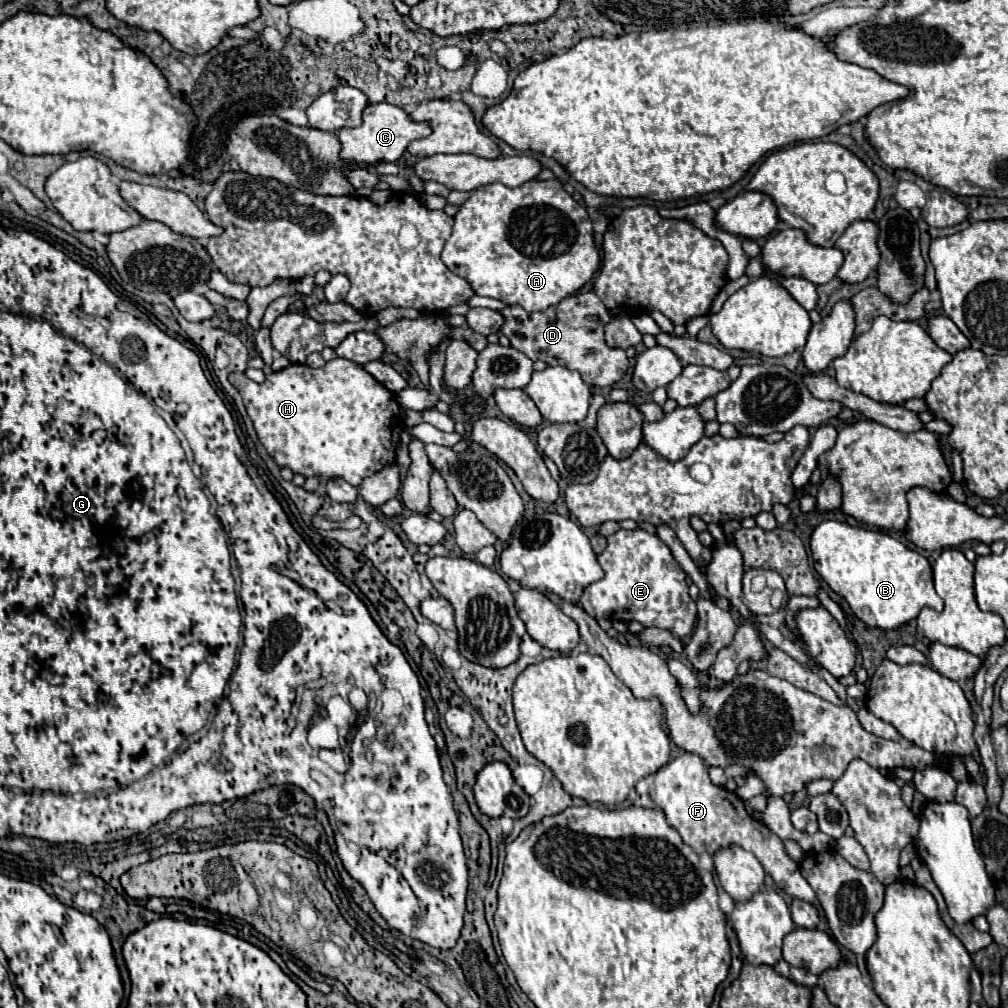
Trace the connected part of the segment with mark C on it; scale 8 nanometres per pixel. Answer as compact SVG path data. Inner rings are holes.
M369 104L365 108L365 114L363 114L363 124L357 126L357 128L345 128L345 130L339 130L337 136L343 144L341 148L341 158L347 158L347 160L355 160L359 164L375 164L375 162L397 162L407 146L413 142L413 140L419 140L419 138L425 138L431 134L431 126L429 122L415 122L411 120L411 116L401 108L401 106L395 106L395 104Z

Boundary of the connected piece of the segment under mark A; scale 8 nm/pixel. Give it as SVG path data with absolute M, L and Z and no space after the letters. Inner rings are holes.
M529 180L517 188L507 188L495 182L477 188L455 214L453 234L449 236L441 258L451 272L473 286L475 294L499 298L529 312L545 310L579 292L601 266L601 254L593 236L593 222L585 206L579 206L579 202L565 192L559 180Z

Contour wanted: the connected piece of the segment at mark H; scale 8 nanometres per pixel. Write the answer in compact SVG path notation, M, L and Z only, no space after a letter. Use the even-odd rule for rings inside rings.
M333 358L317 370L291 364L269 374L263 384L249 380L241 372L229 374L229 380L241 392L261 444L279 466L287 466L305 478L317 474L321 484L339 476L359 486L363 478L395 460L399 434L405 428L403 408L397 404L395 394L357 362Z

